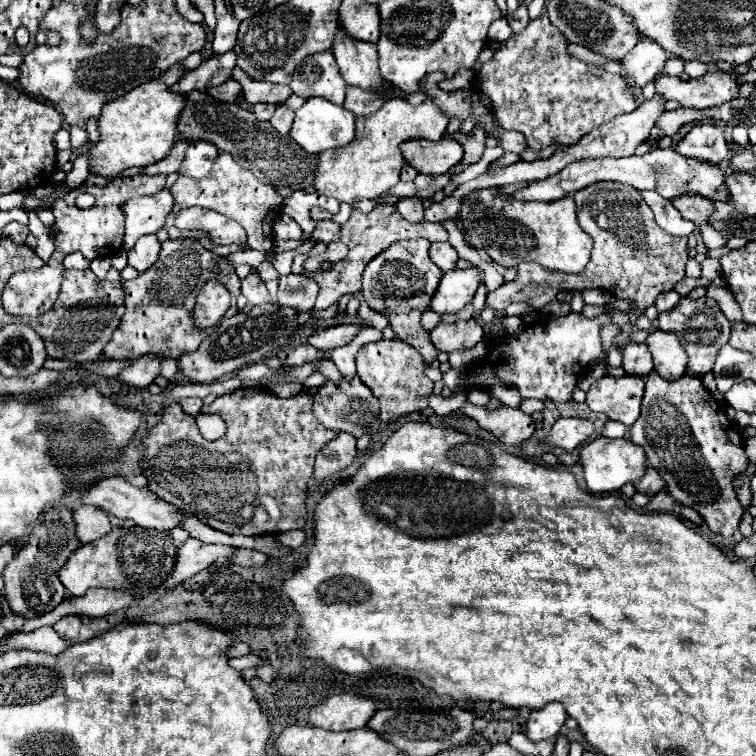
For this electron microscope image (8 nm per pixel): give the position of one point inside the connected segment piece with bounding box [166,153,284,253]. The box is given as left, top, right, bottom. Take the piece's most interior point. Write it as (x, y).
(230, 190)

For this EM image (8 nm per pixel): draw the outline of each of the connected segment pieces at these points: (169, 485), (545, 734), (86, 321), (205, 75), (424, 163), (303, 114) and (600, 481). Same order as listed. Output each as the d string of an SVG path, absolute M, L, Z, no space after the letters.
M240 387L218 397L208 406L203 405L202 412L220 415L224 419L224 437L206 441L200 435L196 421L184 415L178 403L164 407L160 413L160 421L142 437L142 445L146 447L142 471L148 479L148 489L160 499L180 507L180 511L194 515L212 529L220 529L224 533L264 535L302 529L306 525L304 493L314 471L314 457L328 441L338 435L336 431L326 429L312 415L312 395L304 391L296 397L280 399L266 387Z
M548 703L540 711L532 711L528 725L526 725L526 735L532 741L542 741L542 739L556 739L560 733L564 721L566 721L566 711L560 703Z
M66 269L60 295L56 305L36 319L26 319L24 323L36 329L36 333L46 343L48 357L68 359L68 361L96 361L110 341L112 331L118 327L124 315L124 285L122 281L100 281L90 269Z
M228 51L224 55L214 55L214 57L206 59L200 67L188 71L170 89L186 95L190 91L206 91L210 87L218 87L230 79L234 67L236 67L236 51Z
M444 135L440 141L412 139L402 145L408 165L424 175L444 175L462 159L462 145L450 135Z
M312 97L296 111L290 137L296 143L300 143L304 151L318 155L318 153L322 153L326 149L348 145L354 139L354 135L356 135L354 121L356 121L356 117L348 109L344 109L342 105L334 105L332 101L326 101L326 99L320 99L320 97Z
M598 437L598 439L582 445L580 463L584 467L584 479L586 479L588 489L596 495L602 495L602 493L616 493L616 491L620 491L622 485L634 483L636 479L640 479L646 469L646 455L630 439Z

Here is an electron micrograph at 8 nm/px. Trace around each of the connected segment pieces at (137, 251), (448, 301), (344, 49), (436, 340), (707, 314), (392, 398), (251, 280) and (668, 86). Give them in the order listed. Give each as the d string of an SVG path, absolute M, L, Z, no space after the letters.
M142 235L132 251L128 251L128 265L138 269L140 273L146 271L150 265L156 263L160 253L160 241L156 235Z
M452 269L446 271L440 279L440 285L432 297L430 309L436 313L458 313L464 309L482 281L482 273L478 269Z
M340 25L336 31L336 39L332 43L332 53L340 67L340 75L348 85L356 85L362 89L386 91L378 71L378 53L374 43L364 43L360 39L352 39Z
M476 319L470 321L458 321L458 323L438 323L430 331L430 339L438 351L452 353L456 349L470 349L476 343L480 343L484 337L484 331Z
M706 297L696 301L680 299L680 303L672 311L660 313L658 323L660 323L660 331L676 333L676 337L680 339L680 345L688 353L688 369L692 375L698 375L698 377L712 371L716 353L722 345L728 343L728 335L730 335L730 321L722 315L720 307Z
M380 339L376 343L366 343L356 355L358 377L372 391L372 395L380 401L380 421L390 423L402 415L412 411L422 411L428 407L428 399L432 395L434 383L424 375L424 359L420 353L400 341L400 339Z
M252 269L248 273L248 277L242 279L242 295L252 303L252 305L258 305L258 303L264 303L264 301L270 301L270 293L264 285L264 281L260 279L258 271Z
M658 73L654 77L654 87L664 99L674 99L682 107L714 107L736 97L736 73L706 73L700 79L680 79L672 75Z

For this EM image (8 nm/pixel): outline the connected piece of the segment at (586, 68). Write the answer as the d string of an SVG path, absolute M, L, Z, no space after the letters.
M544 11L538 19L530 21L526 31L522 31L520 35L512 35L508 47L504 47L502 43L498 53L482 65L482 71L476 79L476 87L480 89L480 93L492 99L492 111L496 113L500 125L508 131L514 129L524 133L528 147L534 151L540 151L554 141L560 145L572 145L594 127L600 127L602 123L608 123L614 117L630 113L638 107L636 97L628 91L620 75L610 75L598 67L578 61L566 51L566 43L568 41L564 41L564 35L550 23Z

